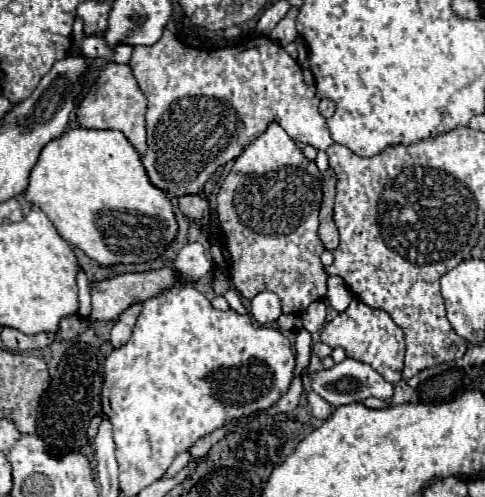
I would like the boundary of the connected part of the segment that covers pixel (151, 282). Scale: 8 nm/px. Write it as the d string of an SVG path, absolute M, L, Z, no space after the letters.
M162 267L162 269L156 269L156 271L146 271L146 273L122 273L122 275L110 277L110 279L94 281L94 283L90 283L90 293L92 293L90 319L94 319L94 321L116 321L118 315L126 307L130 307L132 303L156 297L156 295L168 291L170 287L174 287L176 283L178 283L176 273L170 267Z

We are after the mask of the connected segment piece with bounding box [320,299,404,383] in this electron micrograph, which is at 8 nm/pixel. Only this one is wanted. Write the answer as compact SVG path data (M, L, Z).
M352 299L346 313L336 315L326 327L322 329L320 339L334 347L346 349L346 355L372 365L372 369L382 375L388 383L396 383L402 379L402 367L404 367L404 335L398 325L388 317L388 313L380 309L370 309L360 299Z

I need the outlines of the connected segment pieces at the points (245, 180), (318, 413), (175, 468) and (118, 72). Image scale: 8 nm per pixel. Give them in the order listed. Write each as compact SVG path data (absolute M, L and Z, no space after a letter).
M272 123L266 133L250 143L248 149L234 161L232 173L224 179L216 197L216 215L224 233L226 249L230 251L230 281L244 297L254 299L262 291L272 291L282 301L282 311L302 315L310 303L326 299L328 273L320 261L324 251L318 239L318 209L322 203L320 173L314 161L308 161L286 131Z
M314 391L308 393L308 403L310 403L312 415L314 415L316 419L326 419L326 417L330 415L330 405L328 405L326 401L322 401Z
M190 449L182 451L182 453L174 459L174 463L170 465L170 469L166 471L166 475L164 475L164 477L174 477L174 475L184 467L184 465L188 465L188 463L190 463L190 457L192 457L192 455L190 455Z
M106 63L102 67L102 71L98 73L94 87L78 103L76 121L78 121L78 125L82 125L86 129L122 131L126 135L126 139L132 143L132 147L142 155L142 153L146 153L146 125L144 125L146 103L148 101L142 95L136 79L132 77L130 67L118 65L118 63Z

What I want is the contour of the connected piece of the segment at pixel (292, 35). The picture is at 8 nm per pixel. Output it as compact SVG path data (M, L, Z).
M292 7L286 17L276 25L276 29L270 33L270 39L280 43L280 45L288 45L296 39L298 35L298 29L296 29L296 17L298 17L298 9Z

